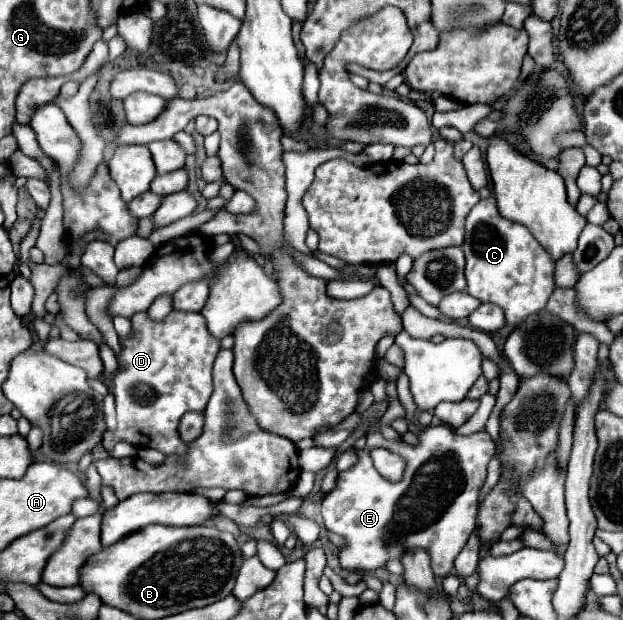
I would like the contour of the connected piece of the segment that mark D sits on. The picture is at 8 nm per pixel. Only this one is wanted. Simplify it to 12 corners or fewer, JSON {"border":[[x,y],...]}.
{"border":[[134,314],[110,438],[184,454],[180,418],[212,394],[202,314]]}

